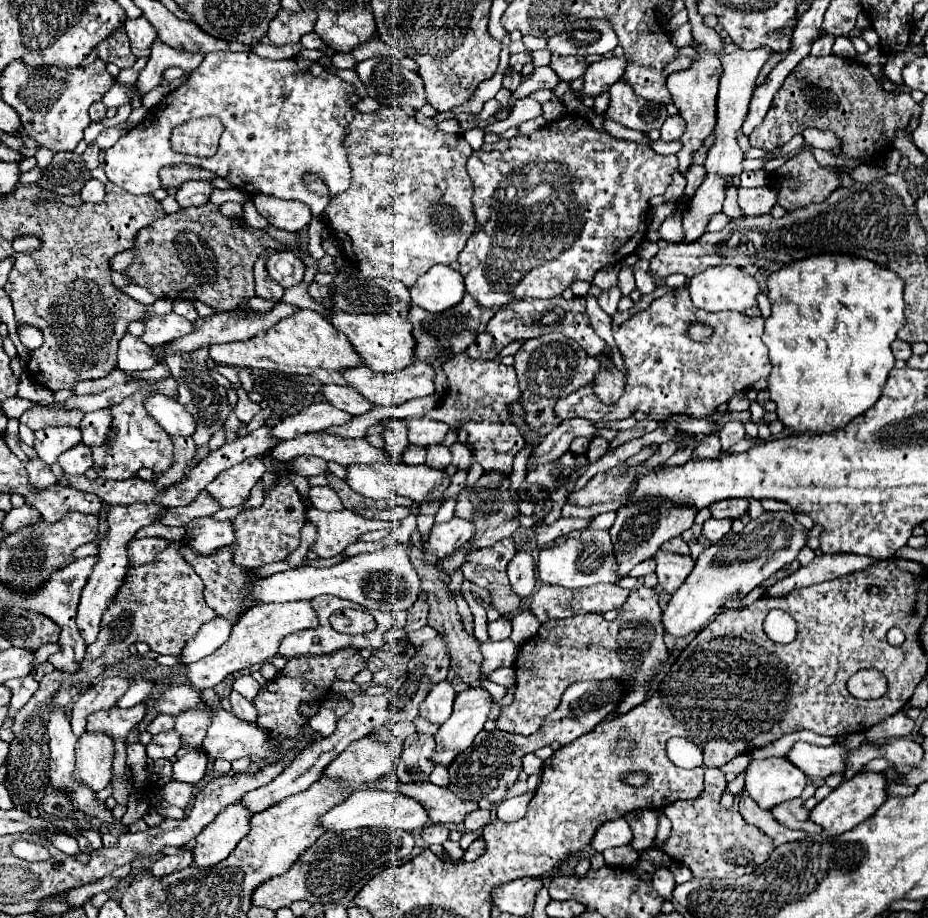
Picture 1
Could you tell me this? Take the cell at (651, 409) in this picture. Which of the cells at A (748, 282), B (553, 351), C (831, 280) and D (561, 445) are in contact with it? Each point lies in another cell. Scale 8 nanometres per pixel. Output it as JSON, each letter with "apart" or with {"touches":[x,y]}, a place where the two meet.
{"A":{"touches":[707,310]},"B":{"touches":[565,396]},"C":{"touches":[767,349]},"D":{"touches":[581,417]}}

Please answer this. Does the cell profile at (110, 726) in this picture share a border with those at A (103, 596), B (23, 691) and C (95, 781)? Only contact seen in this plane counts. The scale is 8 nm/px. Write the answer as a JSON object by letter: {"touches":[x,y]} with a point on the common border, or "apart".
{"A":"apart","B":"apart","C":{"touches":[101,733]}}

